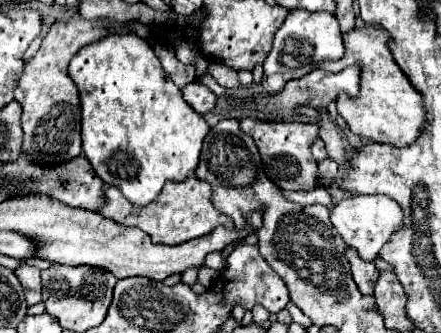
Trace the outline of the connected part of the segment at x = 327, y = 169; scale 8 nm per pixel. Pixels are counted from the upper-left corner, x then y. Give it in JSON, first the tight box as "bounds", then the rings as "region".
{"bounds":[319,158,339,188],"region":[[[333,158],[321,160],[321,162],[319,162],[319,176],[321,176],[323,186],[329,188],[329,186],[333,184],[333,180],[337,180],[337,176],[339,176],[339,166],[337,166],[337,162],[335,162]]]}

